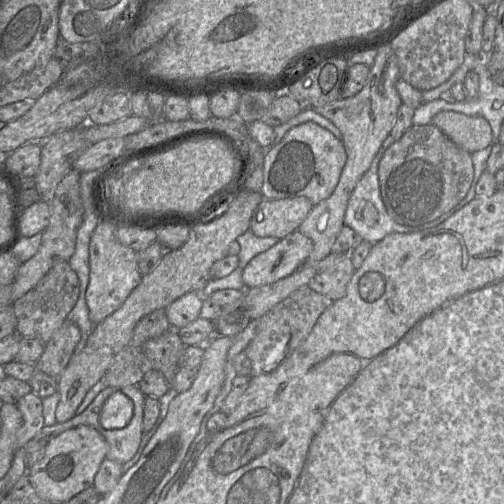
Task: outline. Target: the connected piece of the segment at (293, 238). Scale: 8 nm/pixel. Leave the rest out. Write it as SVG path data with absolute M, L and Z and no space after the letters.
M298 230L249 261L242 272L245 289L277 282L304 265L313 250L311 239Z

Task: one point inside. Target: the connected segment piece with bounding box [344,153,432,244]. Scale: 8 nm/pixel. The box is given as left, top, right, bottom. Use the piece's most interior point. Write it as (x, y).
(366, 214)

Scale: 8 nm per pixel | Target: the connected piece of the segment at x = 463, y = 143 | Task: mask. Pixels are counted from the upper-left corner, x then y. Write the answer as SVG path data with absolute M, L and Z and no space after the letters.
M441 111L433 117L432 124L469 153L485 149L492 140L491 126L481 116Z

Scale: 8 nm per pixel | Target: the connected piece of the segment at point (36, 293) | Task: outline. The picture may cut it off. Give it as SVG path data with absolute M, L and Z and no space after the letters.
M55 260L48 273L23 297L12 303L17 319L16 333L20 337L34 338L47 343L53 333L65 321L74 308L80 291L79 279L75 271L65 260Z

